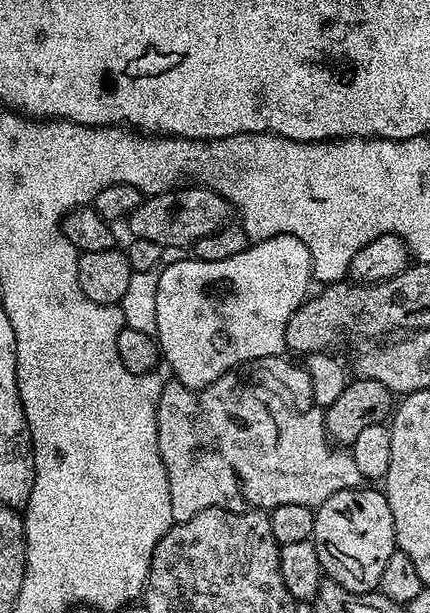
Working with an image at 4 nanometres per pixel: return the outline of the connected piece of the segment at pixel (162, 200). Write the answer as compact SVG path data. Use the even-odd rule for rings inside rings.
M190 184L187 190L170 188L165 192L155 192L143 197L140 208L136 208L128 219L130 234L135 238L155 241L160 246L180 245L193 247L200 236L215 234L232 218L230 201L209 187L201 184Z

